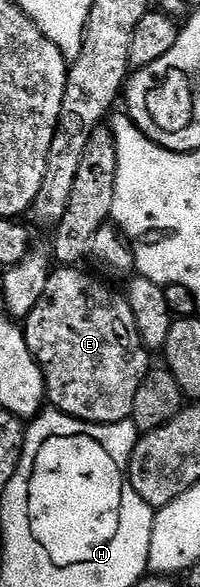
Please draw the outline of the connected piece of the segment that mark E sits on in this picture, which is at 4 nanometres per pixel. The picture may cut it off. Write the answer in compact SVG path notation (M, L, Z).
M62 265L51 270L40 301L36 301L34 310L25 316L26 344L42 370L46 398L53 410L63 411L65 415L83 419L86 423L119 423L129 420L132 405L136 405L136 392L144 377L152 370L151 352L142 343L136 329L136 317L125 294L121 290L113 291L109 282L101 278L93 279L78 270L82 269L74 265Z

